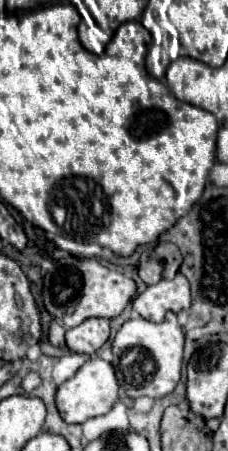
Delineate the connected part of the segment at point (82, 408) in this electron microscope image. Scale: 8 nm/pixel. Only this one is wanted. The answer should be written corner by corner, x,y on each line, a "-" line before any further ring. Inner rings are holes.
89,358
79,368
79,372
73,378
69,378
67,382
63,382
57,390
59,414
65,422
73,422
73,424
83,424
89,418
107,414
117,400
119,400
119,384
115,378
115,370
109,362
105,362
101,358

